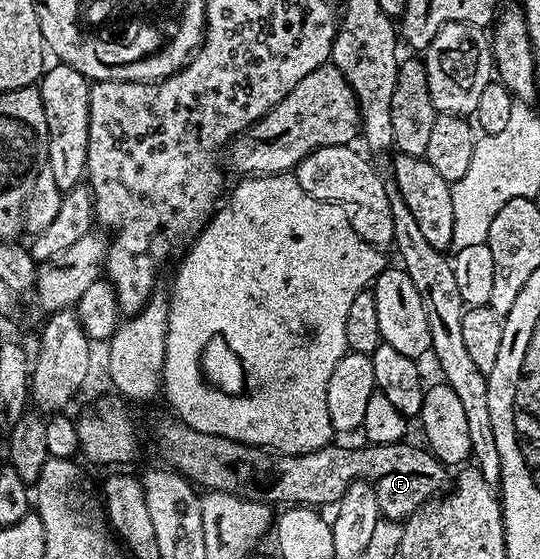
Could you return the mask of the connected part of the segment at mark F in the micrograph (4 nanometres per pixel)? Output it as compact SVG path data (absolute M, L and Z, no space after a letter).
M172 416L162 419L156 426L156 446L160 449L161 456L168 461L165 463L170 464L171 469L177 470L197 487L205 486L203 488L205 491L234 494L249 502L267 502L269 504L284 502L280 504L303 504L313 508L324 508L327 502L329 504L339 502L340 497L346 492L346 488L350 488L350 484L363 480L375 485L378 508L381 515L388 520L407 520L424 503L433 501L445 489L446 483L449 481L449 471L444 463L439 462L432 451L423 445L420 445L421 447L411 446L410 442L405 440L381 446L363 444L364 446L358 447L357 450L352 446L329 444L309 454L282 454L263 446L235 442L210 432L198 432Z

